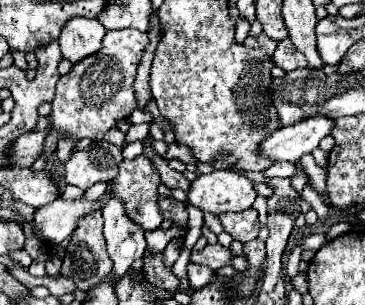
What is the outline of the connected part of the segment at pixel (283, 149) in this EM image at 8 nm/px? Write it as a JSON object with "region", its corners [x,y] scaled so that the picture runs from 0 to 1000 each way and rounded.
{"region":[[[855,384],[789,416],[767,416],[718,462],[712,508],[756,528],[811,534],[827,508],[855,502],[877,462],[904,443],[910,416],[915,397],[888,384]]]}

